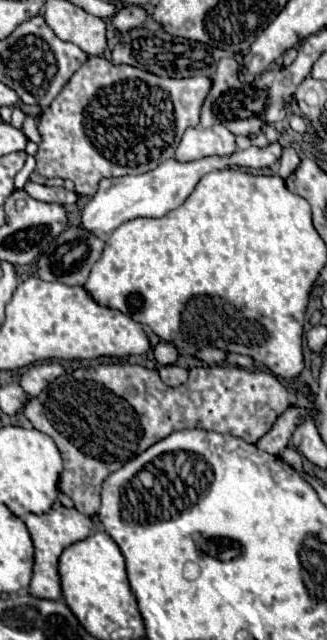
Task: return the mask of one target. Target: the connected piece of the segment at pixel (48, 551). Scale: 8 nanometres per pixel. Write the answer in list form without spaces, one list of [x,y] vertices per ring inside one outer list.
[[[55,506],[47,514],[27,514],[25,518],[27,530],[33,538],[35,544],[35,566],[33,566],[33,578],[29,584],[29,594],[37,598],[47,598],[47,600],[61,600],[61,584],[59,584],[59,574],[57,574],[57,560],[63,548],[67,548],[73,542],[85,540],[91,530],[93,522],[87,516],[81,516],[75,508],[65,508],[65,506]]]

